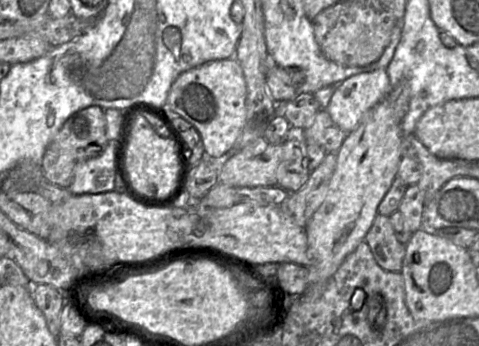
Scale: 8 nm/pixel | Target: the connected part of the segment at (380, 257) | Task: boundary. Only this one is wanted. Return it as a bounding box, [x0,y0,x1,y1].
[365,214,406,272]

